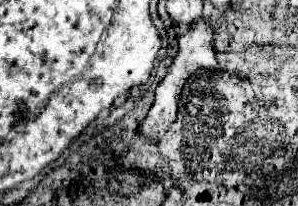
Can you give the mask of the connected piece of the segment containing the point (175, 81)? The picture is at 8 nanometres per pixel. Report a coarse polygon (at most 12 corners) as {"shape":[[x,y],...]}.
{"shape":[[197,20],[155,90],[137,134],[161,138],[191,74],[215,68],[213,30]]}

